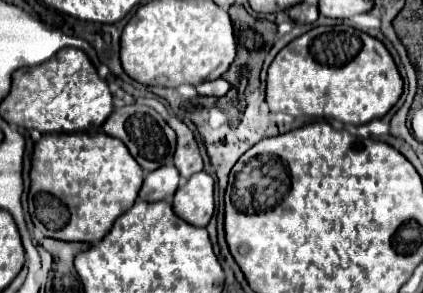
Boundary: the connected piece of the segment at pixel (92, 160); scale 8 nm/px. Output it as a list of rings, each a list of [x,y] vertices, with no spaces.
[[[101,131],[47,133],[35,145],[29,205],[35,227],[51,239],[99,243],[119,215],[129,211],[143,183],[143,171],[121,139]]]

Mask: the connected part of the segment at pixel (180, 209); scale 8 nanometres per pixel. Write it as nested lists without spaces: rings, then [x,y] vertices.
[[[201,171],[195,173],[173,197],[173,209],[181,219],[187,219],[191,225],[205,227],[213,215],[215,199],[213,199],[215,183],[213,179]]]

